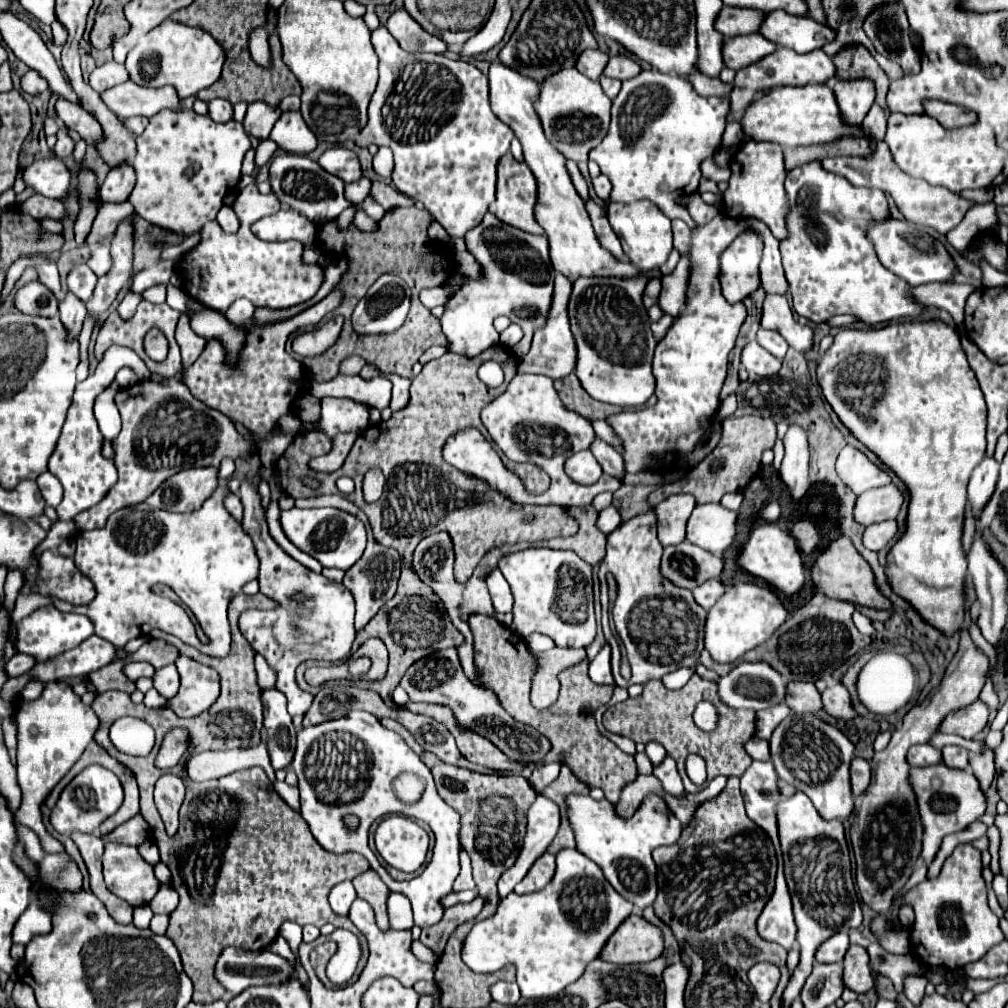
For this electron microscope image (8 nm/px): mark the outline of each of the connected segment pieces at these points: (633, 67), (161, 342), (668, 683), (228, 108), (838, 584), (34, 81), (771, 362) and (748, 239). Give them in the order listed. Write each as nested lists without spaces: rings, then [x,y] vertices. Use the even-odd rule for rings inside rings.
[[[616,55],[616,57],[610,57],[610,61],[608,61],[608,65],[606,65],[606,69],[604,69],[602,75],[624,81],[624,79],[630,79],[630,77],[638,75],[640,71],[642,71],[642,69],[640,69],[638,63],[634,63],[634,61],[628,59],[628,57]]]
[[[156,329],[148,331],[148,335],[144,337],[144,351],[152,361],[156,363],[164,361],[168,355],[168,341],[164,339],[164,333]]]
[[[678,669],[678,671],[674,671],[674,673],[664,675],[664,677],[662,677],[662,683],[664,683],[664,687],[668,687],[668,689],[680,689],[690,677],[692,677],[692,671],[690,671],[690,669]]]
[[[212,99],[208,103],[208,115],[214,119],[214,121],[230,121],[232,119],[232,105],[224,99]]]
[[[846,537],[832,541],[828,547],[824,547],[820,551],[818,559],[810,567],[810,577],[812,577],[814,587],[820,593],[828,595],[830,599],[838,599],[838,601],[846,601],[846,603],[854,603],[854,605],[870,607],[870,609],[890,609],[890,605],[892,605],[886,597],[882,597],[878,593],[870,565],[858,555],[858,551],[852,547],[850,539],[846,539]]]
[[[28,71],[24,77],[22,77],[22,89],[30,95],[40,95],[44,89],[48,89],[48,81],[38,73],[38,71]]]
[[[756,341],[748,343],[742,351],[742,365],[746,367],[748,373],[758,375],[758,377],[772,377],[778,375],[782,361],[770,355],[764,347],[760,347]]]
[[[742,231],[720,257],[722,295],[730,303],[738,303],[758,289],[758,263],[762,255],[762,239],[756,231]]]

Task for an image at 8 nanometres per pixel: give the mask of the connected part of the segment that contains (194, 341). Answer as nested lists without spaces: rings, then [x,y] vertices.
[[[184,313],[178,321],[178,327],[176,327],[176,341],[180,345],[180,351],[182,351],[182,363],[192,365],[198,357],[200,357],[200,351],[204,351],[206,347],[206,341],[200,339],[200,335],[196,335],[192,329],[190,329],[190,323],[188,323],[188,313]]]

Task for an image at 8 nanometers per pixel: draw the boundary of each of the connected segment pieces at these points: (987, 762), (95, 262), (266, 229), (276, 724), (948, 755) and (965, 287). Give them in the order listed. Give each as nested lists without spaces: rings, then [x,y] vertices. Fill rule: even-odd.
[[[982,747],[982,755],[970,759],[970,767],[972,767],[972,773],[976,775],[976,779],[980,783],[980,789],[986,791],[990,787],[994,775],[996,775],[994,761],[992,761],[992,749]]]
[[[100,245],[96,249],[92,249],[92,271],[102,277],[104,273],[108,273],[112,261],[110,261],[110,253],[108,253],[108,245]]]
[[[282,207],[278,213],[256,221],[256,225],[252,225],[252,233],[264,241],[300,239],[304,247],[310,247],[314,243],[316,225],[308,221],[304,215],[288,207]]]
[[[262,689],[266,747],[274,769],[288,767],[296,747],[296,729],[286,711],[286,699],[278,689]]]
[[[944,747],[942,749],[942,763],[946,767],[956,767],[956,769],[966,769],[968,767],[968,749],[964,747]]]
[[[930,283],[930,285],[920,285],[920,287],[910,287],[910,293],[924,305],[946,309],[954,317],[961,333],[965,333],[966,297],[972,291],[976,291],[976,287],[968,283],[946,283],[946,287],[942,287],[942,283]]]

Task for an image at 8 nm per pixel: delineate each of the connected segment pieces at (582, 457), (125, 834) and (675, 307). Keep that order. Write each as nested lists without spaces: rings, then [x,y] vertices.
[[[580,451],[576,455],[572,455],[568,461],[566,461],[566,475],[580,483],[580,485],[592,485],[600,479],[602,475],[602,467],[600,463],[594,459],[594,455],[590,451]]]
[[[136,815],[134,819],[126,821],[124,825],[116,827],[112,833],[102,835],[104,841],[116,841],[116,843],[124,843],[124,845],[140,845],[148,839],[148,825],[142,819],[142,815]]]
[[[680,259],[676,269],[670,275],[662,277],[662,291],[658,297],[658,305],[662,307],[664,313],[676,317],[680,309],[684,307],[684,293],[688,285],[688,271],[690,271],[690,261]]]

